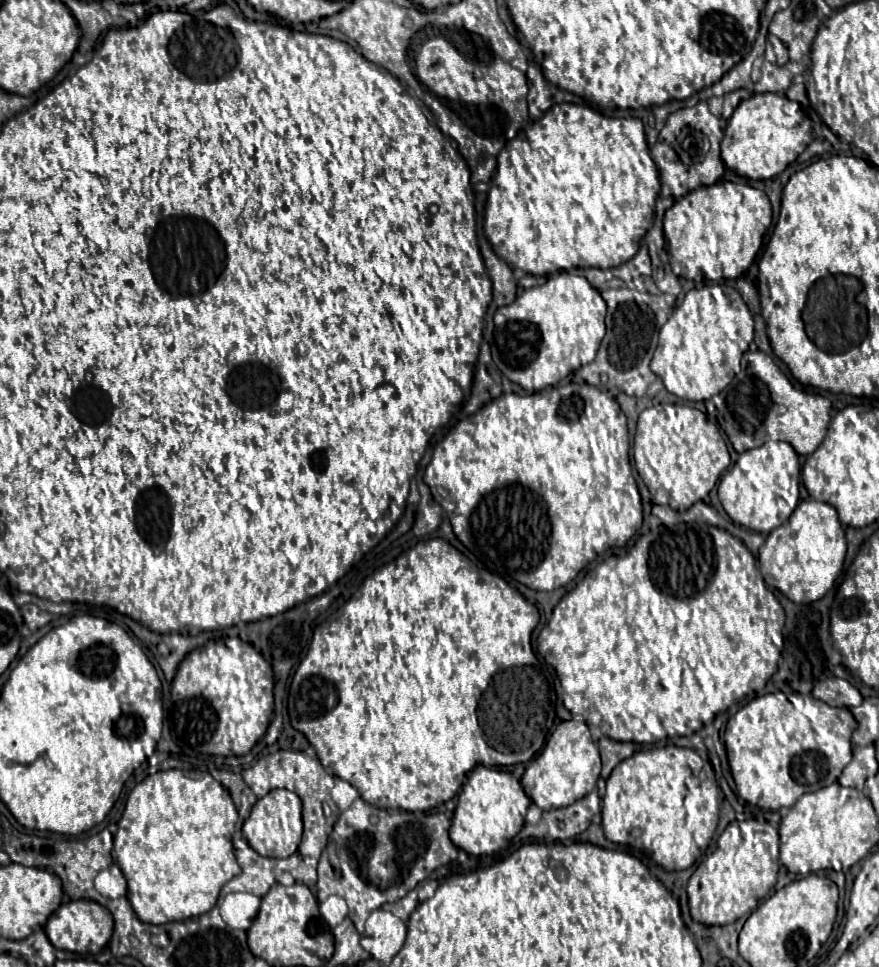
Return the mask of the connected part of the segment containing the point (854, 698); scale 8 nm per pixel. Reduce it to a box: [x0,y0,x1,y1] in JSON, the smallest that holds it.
[812,678,862,708]

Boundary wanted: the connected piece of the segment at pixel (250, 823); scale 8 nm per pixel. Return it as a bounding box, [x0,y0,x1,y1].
[242,790,303,858]

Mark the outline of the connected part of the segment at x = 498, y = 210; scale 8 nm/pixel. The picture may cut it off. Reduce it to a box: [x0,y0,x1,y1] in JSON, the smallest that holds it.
[484,104,660,276]

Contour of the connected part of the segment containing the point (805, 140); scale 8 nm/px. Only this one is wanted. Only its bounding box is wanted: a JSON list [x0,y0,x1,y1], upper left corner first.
[720,94,812,180]

